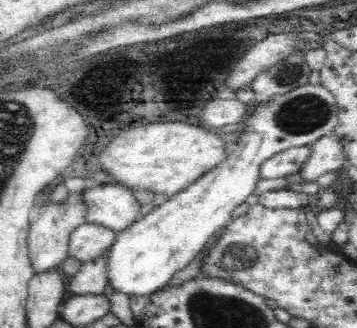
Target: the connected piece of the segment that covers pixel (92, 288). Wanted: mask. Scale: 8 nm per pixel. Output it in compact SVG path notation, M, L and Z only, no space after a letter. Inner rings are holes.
M106 252L102 257L81 264L80 271L75 273L69 287L73 295L98 295L104 291L106 285Z

